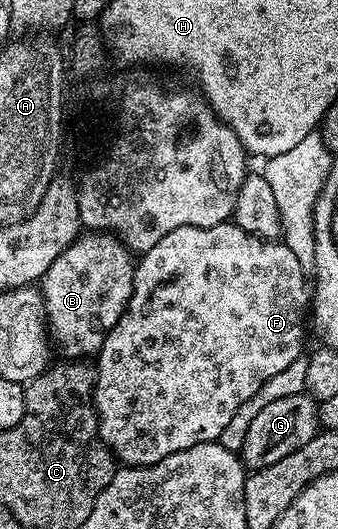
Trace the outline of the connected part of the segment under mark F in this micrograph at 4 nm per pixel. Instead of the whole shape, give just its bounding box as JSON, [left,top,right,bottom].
[95,223,309,466]

